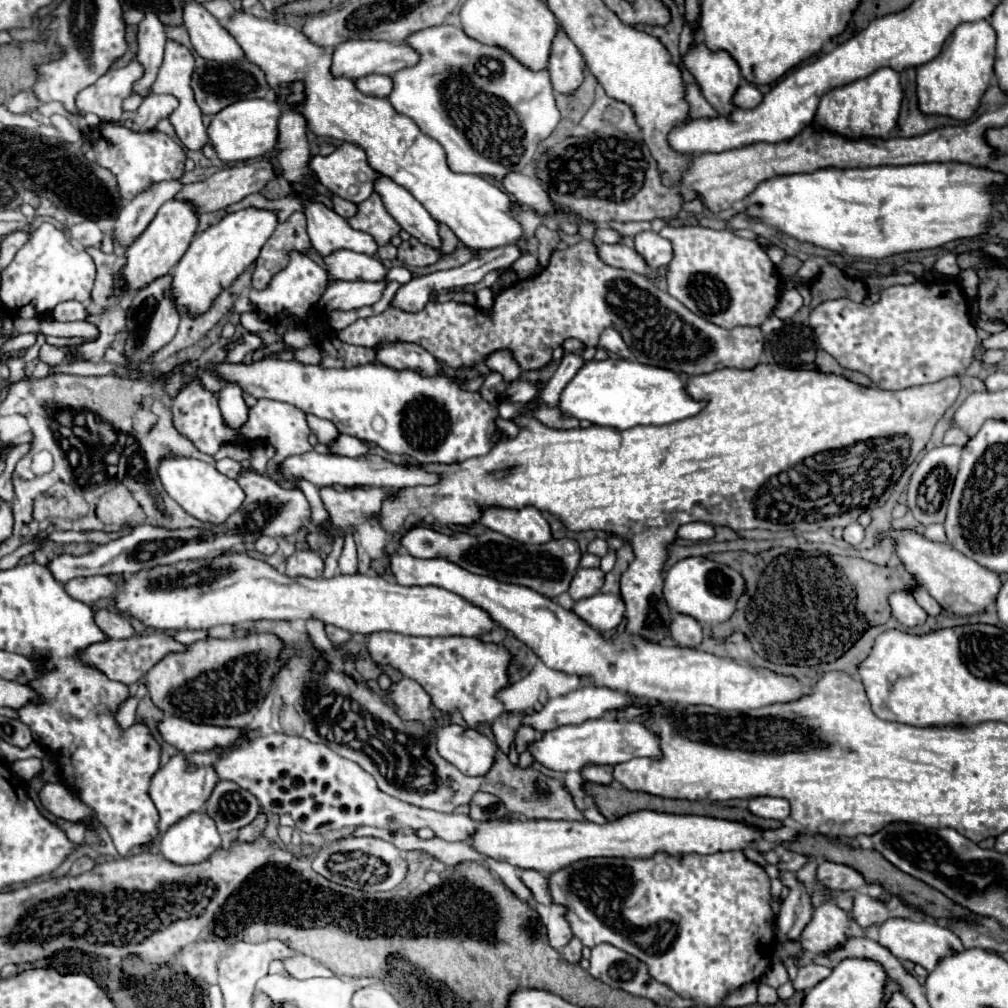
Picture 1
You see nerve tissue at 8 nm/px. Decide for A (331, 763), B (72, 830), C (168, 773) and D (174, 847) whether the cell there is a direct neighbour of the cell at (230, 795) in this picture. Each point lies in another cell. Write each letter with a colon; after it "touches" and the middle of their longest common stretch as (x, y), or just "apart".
A: touches (244, 789)
B: apart
C: touches (210, 796)
D: touches (214, 823)

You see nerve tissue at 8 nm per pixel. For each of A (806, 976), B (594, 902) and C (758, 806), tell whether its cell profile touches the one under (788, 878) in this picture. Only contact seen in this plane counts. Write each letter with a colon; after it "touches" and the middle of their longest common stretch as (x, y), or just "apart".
A: apart
B: touches (775, 928)
C: apart

